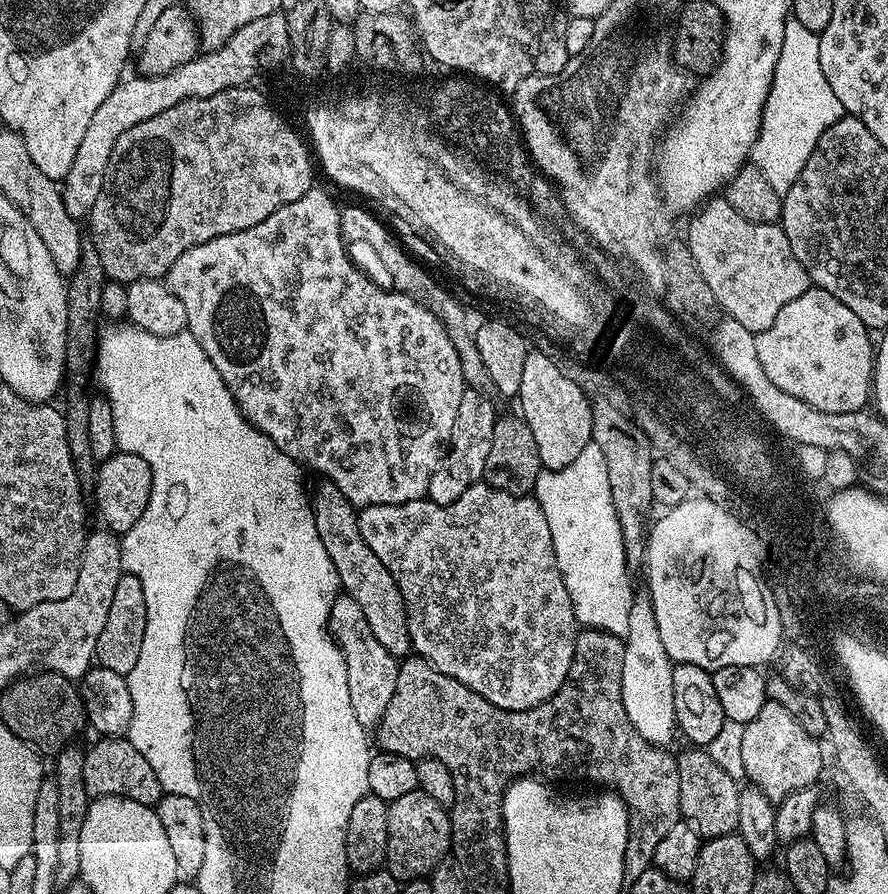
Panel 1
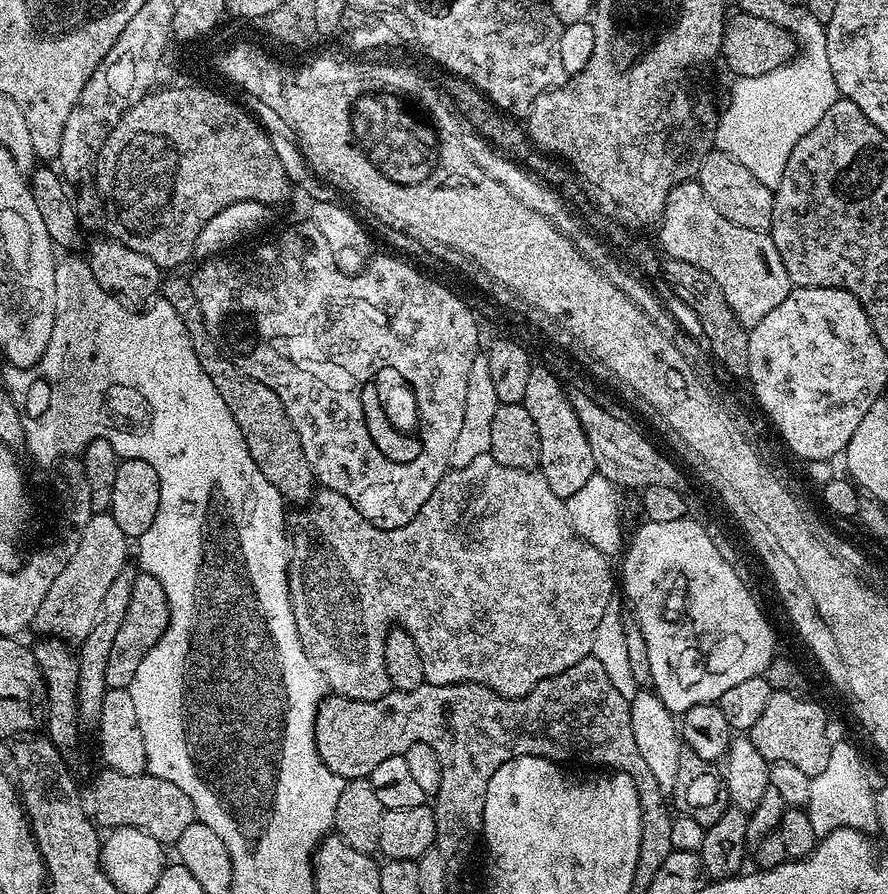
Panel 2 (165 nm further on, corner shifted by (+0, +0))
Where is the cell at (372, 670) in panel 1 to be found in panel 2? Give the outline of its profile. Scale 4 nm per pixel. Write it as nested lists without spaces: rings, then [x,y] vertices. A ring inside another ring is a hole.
[[[490,454],[482,458],[474,458],[474,462],[466,462],[466,466],[461,468],[452,468],[444,473],[444,477],[438,482],[438,486],[434,486],[434,494],[430,494],[430,498],[426,498],[426,506],[422,506],[422,510],[418,510],[418,514],[410,522],[406,522],[406,526],[395,528],[394,530],[382,530],[378,526],[374,526],[366,518],[362,518],[362,514],[358,514],[358,510],[354,510],[354,506],[350,506],[350,502],[346,498],[342,498],[342,494],[338,494],[334,490],[321,487],[315,493],[309,503],[306,503],[299,510],[294,511],[290,516],[290,555],[288,558],[288,597],[292,603],[294,610],[294,622],[296,629],[300,635],[302,646],[306,650],[306,658],[310,658],[310,662],[314,662],[314,666],[318,666],[318,670],[322,674],[322,678],[330,685],[331,691],[337,696],[342,696],[346,700],[377,700],[382,698],[388,692],[393,691],[390,679],[386,676],[386,665],[383,657],[384,639],[393,625],[403,628],[413,638],[415,645],[418,647],[422,658],[422,666],[424,667],[424,678],[430,684],[481,684],[490,690],[494,690],[500,696],[515,698],[524,696],[530,690],[534,690],[534,686],[538,686],[538,682],[542,682],[551,676],[562,674],[566,670],[570,670],[570,666],[574,666],[574,662],[582,662],[582,658],[592,655],[592,647],[594,646],[594,630],[598,630],[598,622],[602,622],[602,614],[606,614],[609,604],[613,603],[614,596],[612,591],[617,591],[618,580],[614,575],[613,561],[606,555],[602,554],[602,550],[598,550],[594,546],[590,546],[588,542],[583,540],[572,528],[572,523],[568,517],[568,506],[565,500],[558,494],[554,494],[554,490],[550,490],[550,485],[546,483],[546,478],[538,470],[514,470],[514,466],[502,466],[502,462],[498,462]]]

